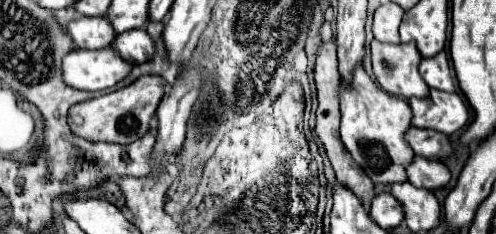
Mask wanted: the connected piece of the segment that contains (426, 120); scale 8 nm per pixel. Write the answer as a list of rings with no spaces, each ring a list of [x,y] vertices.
[[[430,89],[428,99],[410,99],[412,107],[412,125],[420,129],[434,129],[446,135],[462,129],[470,117],[468,107],[460,99],[458,93],[449,93]]]

